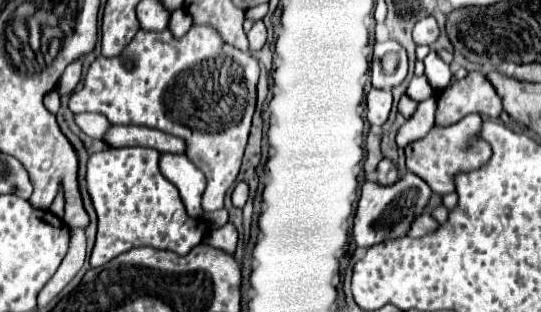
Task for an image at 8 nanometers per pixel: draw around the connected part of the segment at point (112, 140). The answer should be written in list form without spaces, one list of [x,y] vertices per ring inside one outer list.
[[[111,126],[101,140],[111,148],[145,146],[157,152],[173,152],[173,154],[183,154],[185,150],[185,142],[181,138],[145,126]]]

